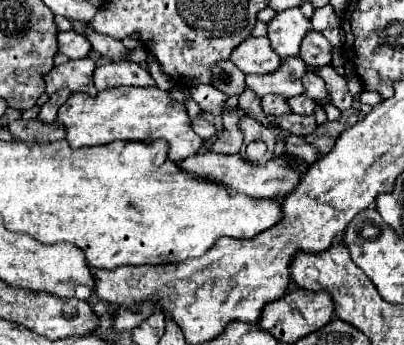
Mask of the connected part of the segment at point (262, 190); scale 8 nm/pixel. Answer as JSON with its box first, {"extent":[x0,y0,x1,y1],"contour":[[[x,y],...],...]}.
{"extent":[179,152,307,198],"contour":[[[203,152],[203,154],[195,154],[195,156],[181,160],[179,168],[187,170],[203,180],[209,178],[215,184],[223,184],[229,190],[235,190],[235,192],[241,192],[241,194],[247,194],[253,198],[273,198],[273,196],[283,198],[287,192],[291,192],[299,184],[301,174],[307,170],[307,164],[303,164],[303,162],[299,162],[299,164],[301,164],[301,168],[293,170],[287,166],[285,158],[273,158],[265,166],[257,166],[249,160],[243,160],[239,154],[223,156],[223,154],[215,154],[215,152]]]}

